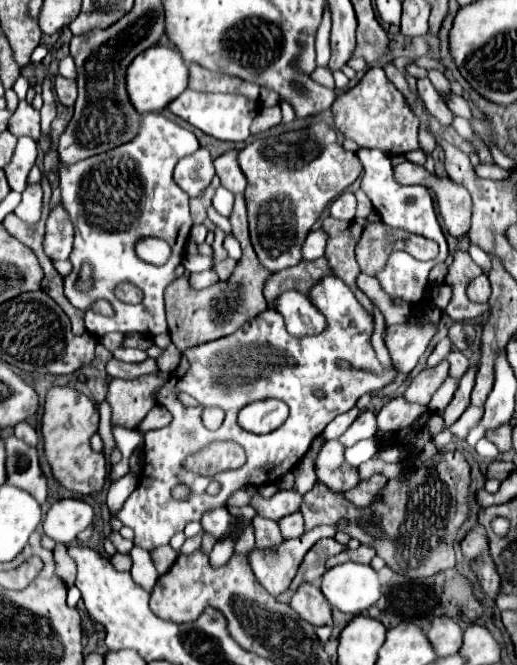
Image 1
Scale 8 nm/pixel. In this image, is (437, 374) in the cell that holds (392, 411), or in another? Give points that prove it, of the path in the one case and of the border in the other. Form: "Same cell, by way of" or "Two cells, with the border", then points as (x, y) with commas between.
Two cells, with the border (401, 393), (405, 397), (406, 403), (418, 404), (420, 407), (427, 408)

